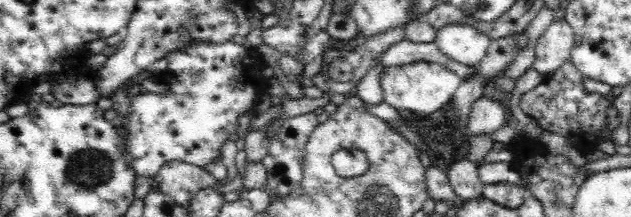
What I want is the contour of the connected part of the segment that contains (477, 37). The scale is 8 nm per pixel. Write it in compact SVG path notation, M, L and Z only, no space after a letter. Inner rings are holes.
M449 23L436 31L434 42L449 59L477 66L485 57L491 38L467 23Z

